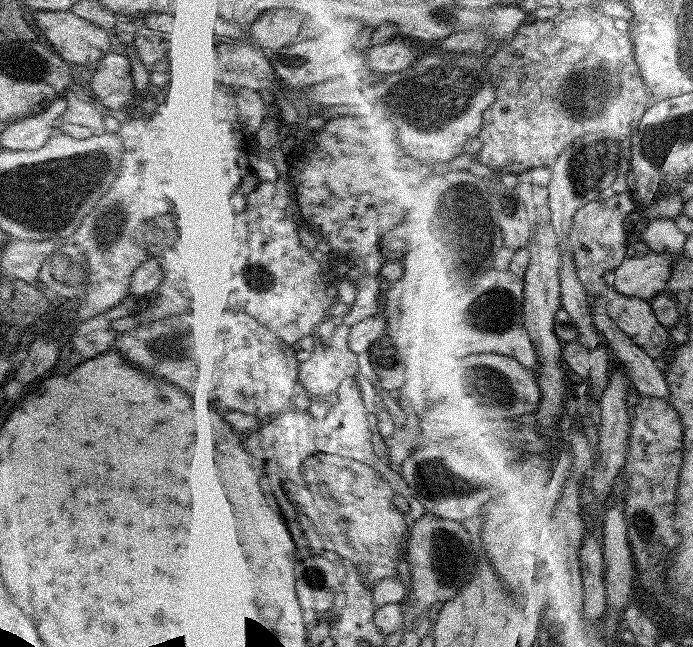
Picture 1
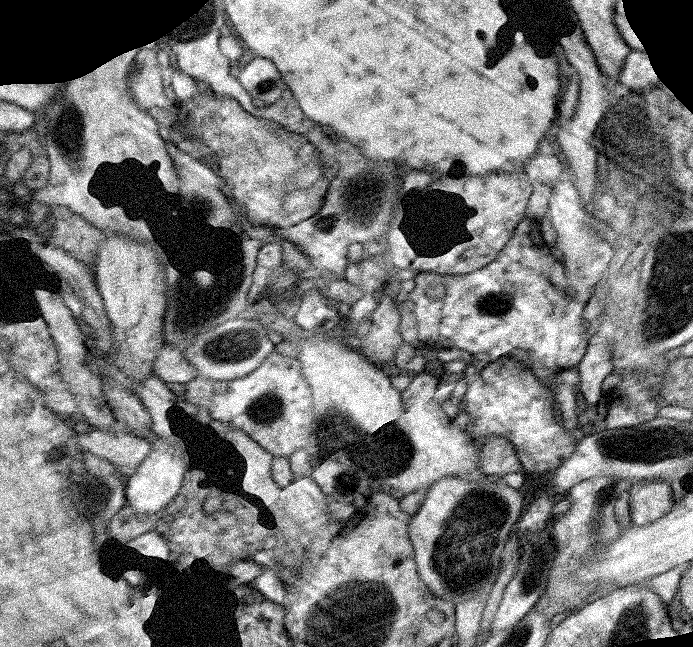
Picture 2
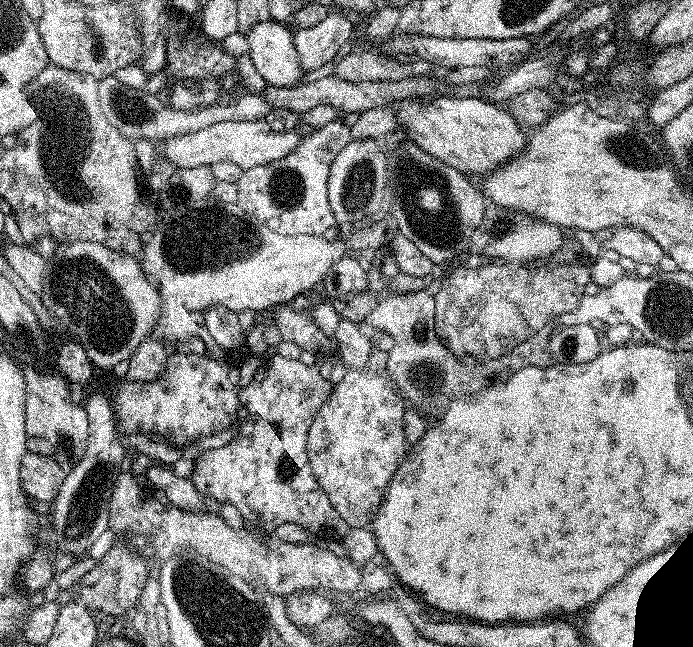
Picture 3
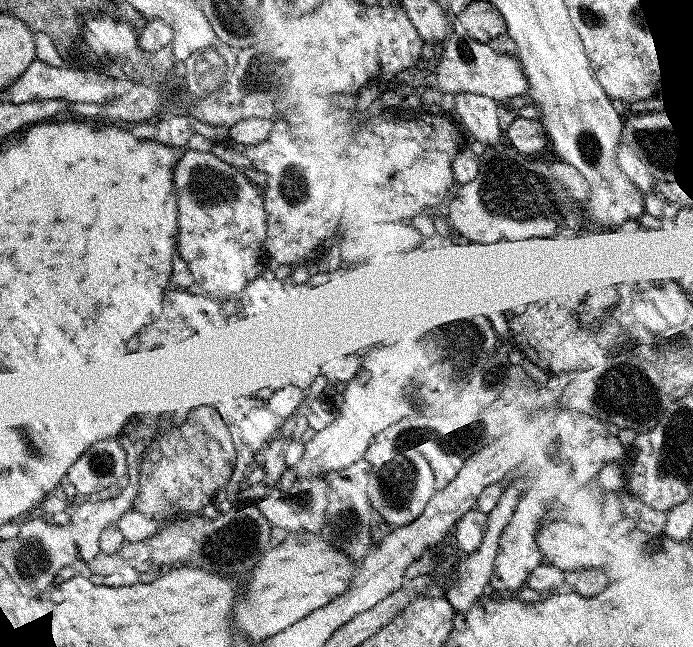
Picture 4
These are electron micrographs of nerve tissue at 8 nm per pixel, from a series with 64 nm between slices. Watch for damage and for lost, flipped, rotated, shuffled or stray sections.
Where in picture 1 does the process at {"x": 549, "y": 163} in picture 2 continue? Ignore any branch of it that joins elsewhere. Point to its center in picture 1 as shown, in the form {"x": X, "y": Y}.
{"x": 90, "y": 338}

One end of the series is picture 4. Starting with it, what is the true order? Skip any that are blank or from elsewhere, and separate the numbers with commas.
4, 1, 3, 2

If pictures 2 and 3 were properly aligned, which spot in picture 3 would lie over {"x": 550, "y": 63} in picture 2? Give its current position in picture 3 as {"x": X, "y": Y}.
{"x": 452, "y": 604}

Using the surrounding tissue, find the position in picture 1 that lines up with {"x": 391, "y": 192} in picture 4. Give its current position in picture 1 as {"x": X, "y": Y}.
{"x": 373, "y": 209}

